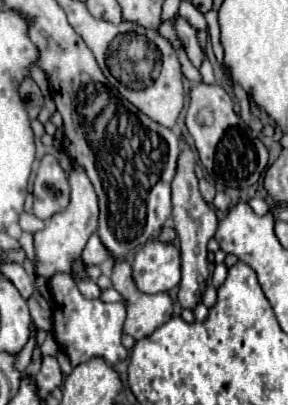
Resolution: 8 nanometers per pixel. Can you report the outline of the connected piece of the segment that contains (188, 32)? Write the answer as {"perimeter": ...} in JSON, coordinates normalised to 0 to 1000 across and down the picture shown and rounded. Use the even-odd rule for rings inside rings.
{"perimeter":[[[604,40],[604,74],[618,84],[618,99],[632,104],[660,153],[694,168],[701,163],[701,148],[708,148],[708,128],[694,119],[694,104],[688,104],[688,74],[667,69],[639,44],[625,40]]]}

